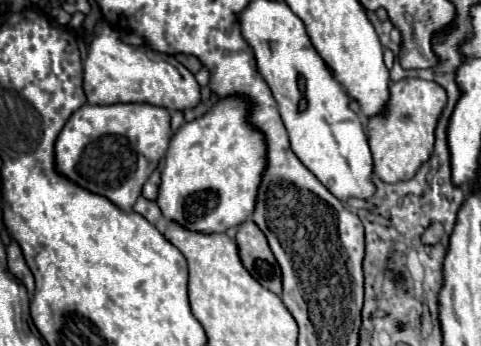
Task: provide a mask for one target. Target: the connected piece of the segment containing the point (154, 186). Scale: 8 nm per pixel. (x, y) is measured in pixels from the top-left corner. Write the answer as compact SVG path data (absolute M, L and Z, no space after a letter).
M155 170L155 172L149 176L149 180L145 182L145 186L143 186L143 196L145 196L147 200L155 200L157 194L159 194L159 170Z

